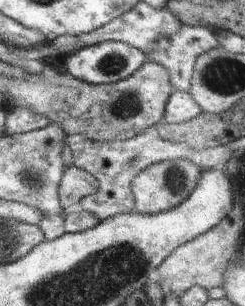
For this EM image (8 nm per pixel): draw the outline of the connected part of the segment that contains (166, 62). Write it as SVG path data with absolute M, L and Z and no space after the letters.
M181 25L179 32L176 32L170 41L170 47L158 47L152 53L145 53L147 61L155 61L162 64L169 73L170 82L175 90L188 92L192 72L197 57L205 51L211 50L215 46L219 46L217 42L216 32L208 27L192 27L189 25Z

